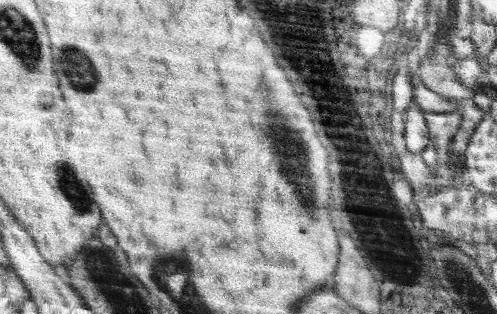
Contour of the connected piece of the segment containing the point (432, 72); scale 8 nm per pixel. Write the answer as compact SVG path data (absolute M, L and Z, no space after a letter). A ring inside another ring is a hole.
M433 48L428 58L430 60L422 58L422 64L420 64L422 82L428 90L440 94L442 98L456 98L456 100L478 97L474 90L460 82L451 66L446 63L445 58L439 57L438 61L434 58Z

